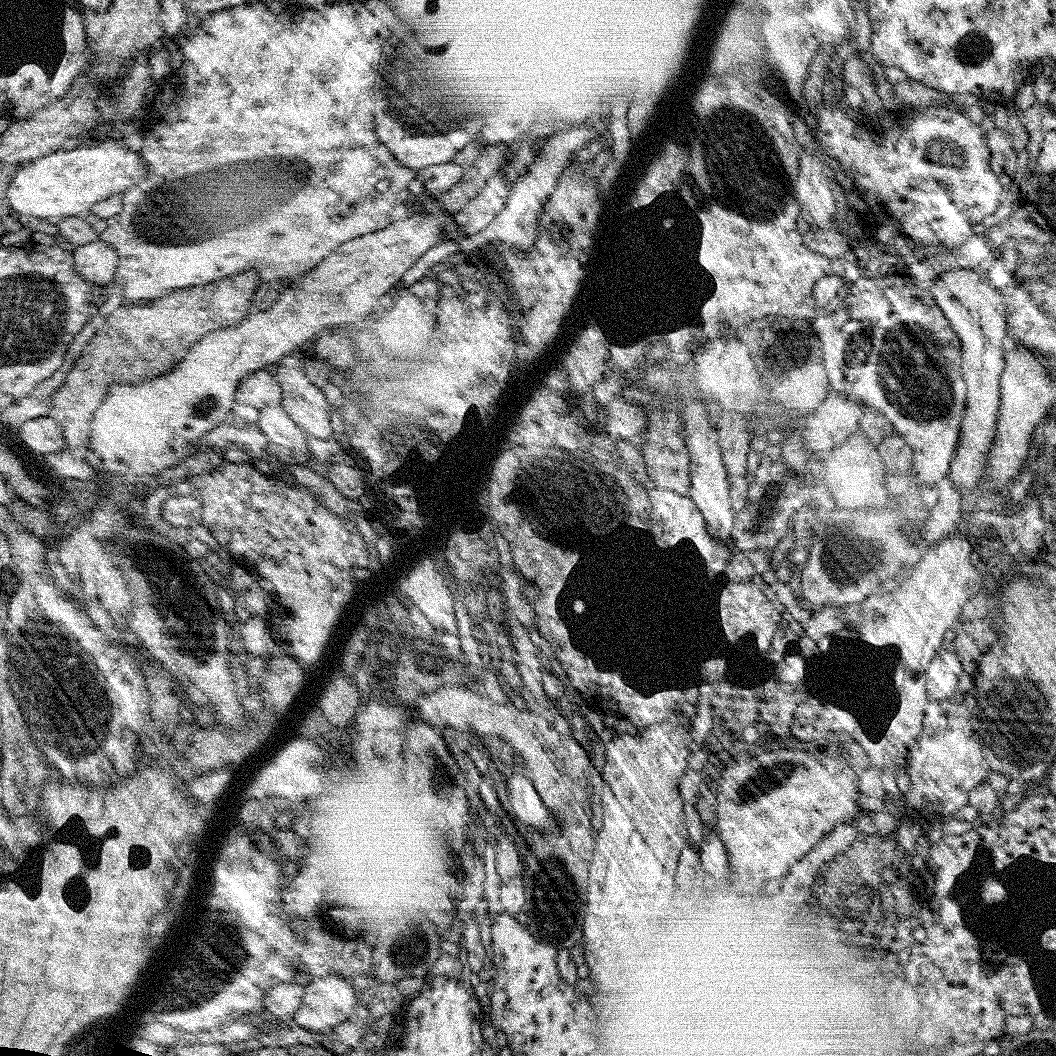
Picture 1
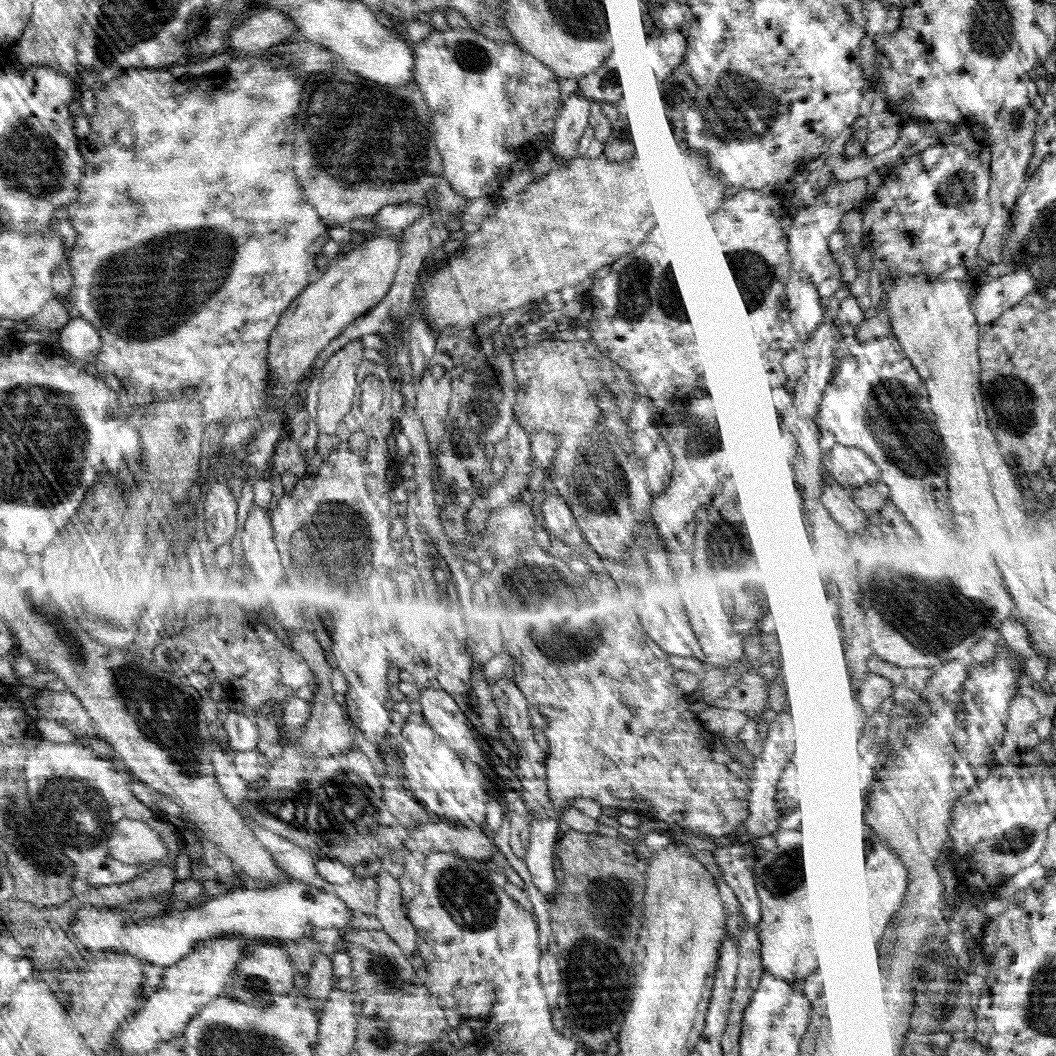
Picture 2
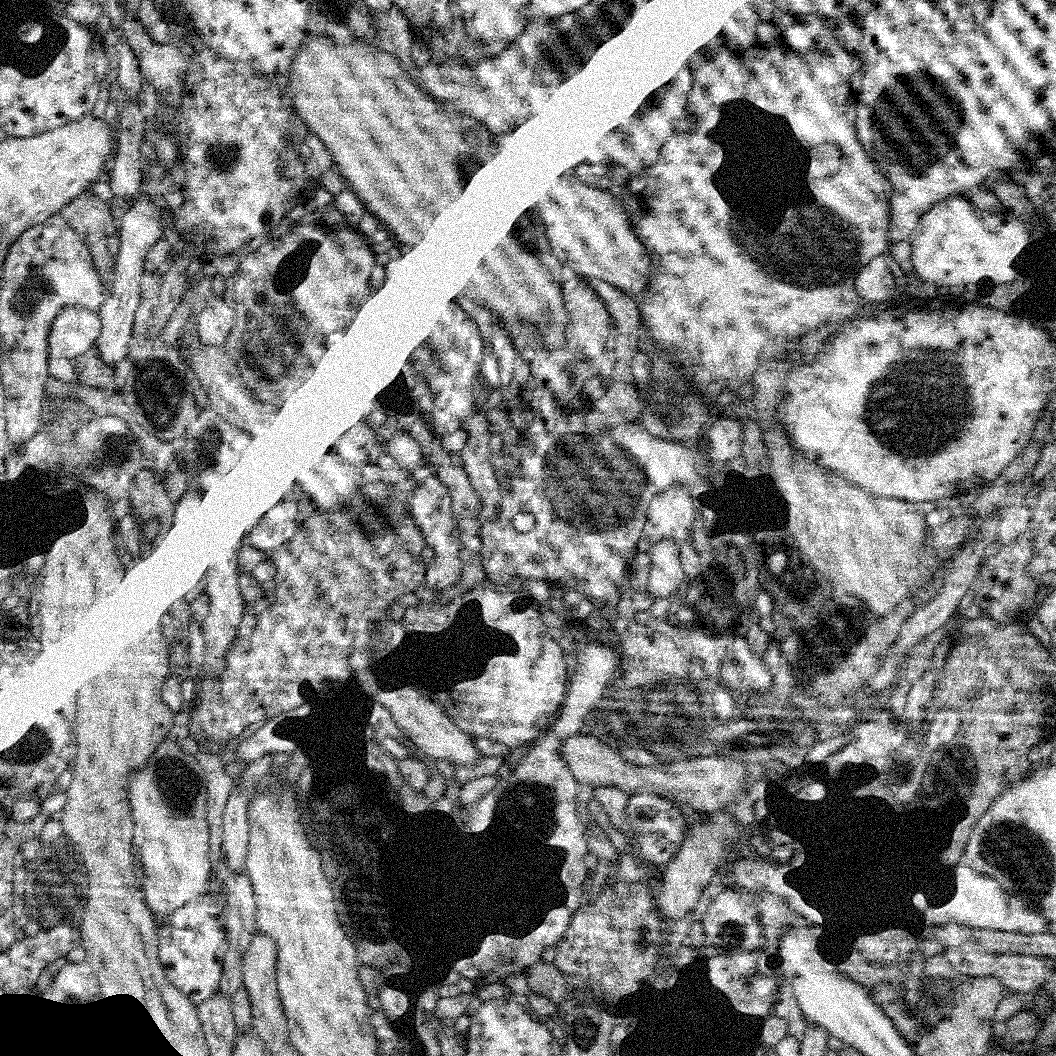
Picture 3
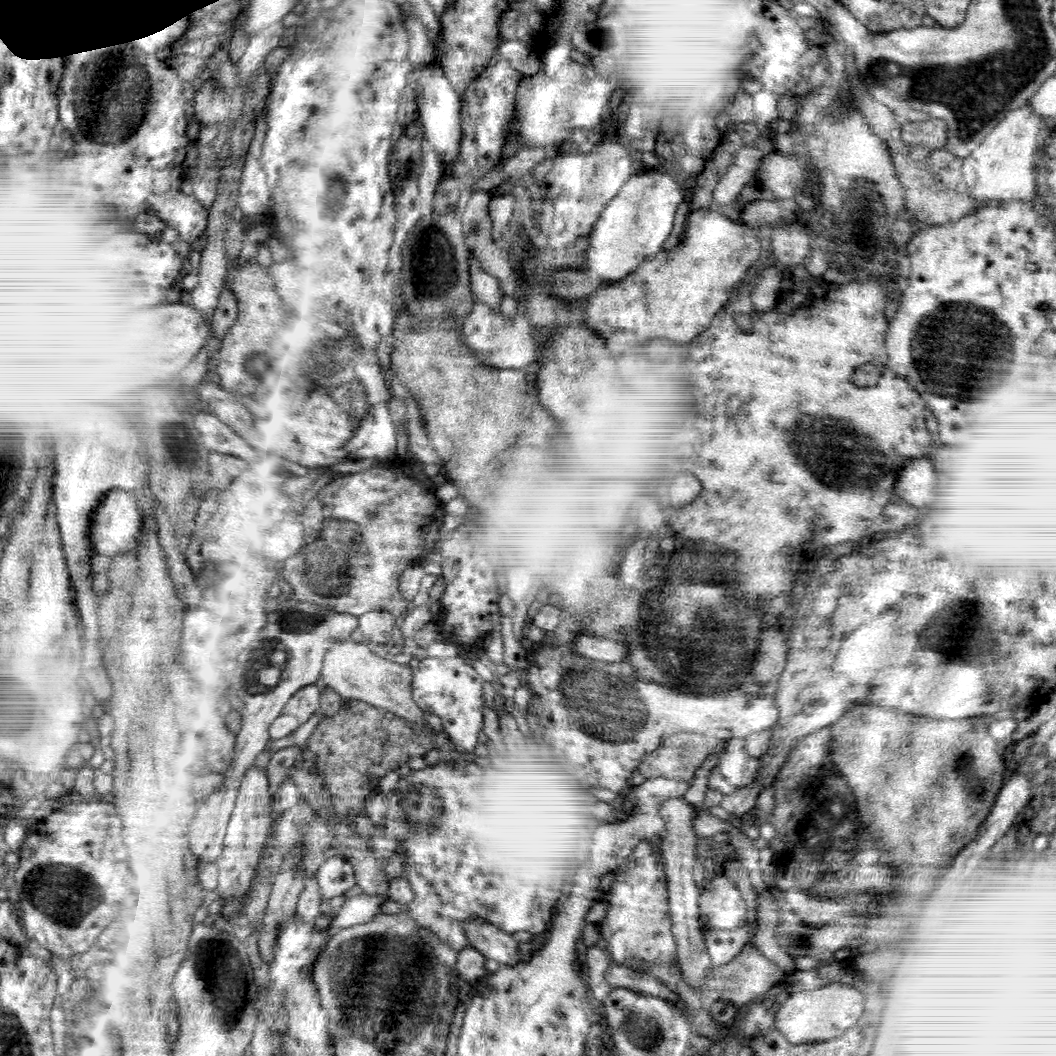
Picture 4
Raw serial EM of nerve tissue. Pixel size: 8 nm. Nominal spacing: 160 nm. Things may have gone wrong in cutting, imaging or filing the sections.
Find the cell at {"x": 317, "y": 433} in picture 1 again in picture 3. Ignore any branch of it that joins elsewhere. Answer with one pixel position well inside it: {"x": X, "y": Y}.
{"x": 671, "y": 513}

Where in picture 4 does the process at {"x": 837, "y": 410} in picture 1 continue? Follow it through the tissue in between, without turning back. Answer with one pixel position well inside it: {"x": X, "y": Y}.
{"x": 118, "y": 525}

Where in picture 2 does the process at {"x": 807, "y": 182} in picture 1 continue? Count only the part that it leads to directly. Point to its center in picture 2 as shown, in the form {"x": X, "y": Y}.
{"x": 806, "y": 313}

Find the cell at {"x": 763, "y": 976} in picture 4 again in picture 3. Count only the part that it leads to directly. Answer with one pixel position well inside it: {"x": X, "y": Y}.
{"x": 706, "y": 783}

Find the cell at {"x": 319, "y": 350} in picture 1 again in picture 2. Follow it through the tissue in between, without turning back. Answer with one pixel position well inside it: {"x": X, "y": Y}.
{"x": 288, "y": 455}

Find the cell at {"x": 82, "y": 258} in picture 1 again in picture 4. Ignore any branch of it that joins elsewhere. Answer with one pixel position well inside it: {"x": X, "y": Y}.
{"x": 918, "y": 486}

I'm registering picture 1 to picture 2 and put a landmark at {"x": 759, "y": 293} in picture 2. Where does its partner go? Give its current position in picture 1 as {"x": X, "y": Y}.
{"x": 773, "y": 205}

